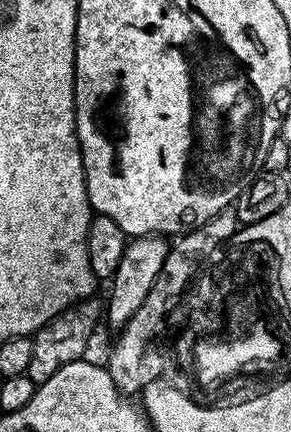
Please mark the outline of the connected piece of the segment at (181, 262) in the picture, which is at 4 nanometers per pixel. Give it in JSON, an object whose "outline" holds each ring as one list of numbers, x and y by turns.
{"outline":[[229,207,218,211,218,215,214,215,206,223,177,236,171,242,166,263,162,267,154,287,150,287,150,295,146,295,146,303,142,303,142,307,138,307,138,311,134,311,134,315,124,324,123,329,115,334,116,342,113,343,112,350,108,353,106,368,110,379,114,379,114,383,121,393,125,395,139,394,143,390,145,381,153,376,153,366,152,369,148,366,148,348,151,347,152,340,155,339,156,332,159,331,160,324,164,321,164,301,170,300,171,297,179,298,185,292,189,282,193,280,197,270,205,264,203,261,208,256,209,260,221,246,231,241,237,228,235,208]]}

